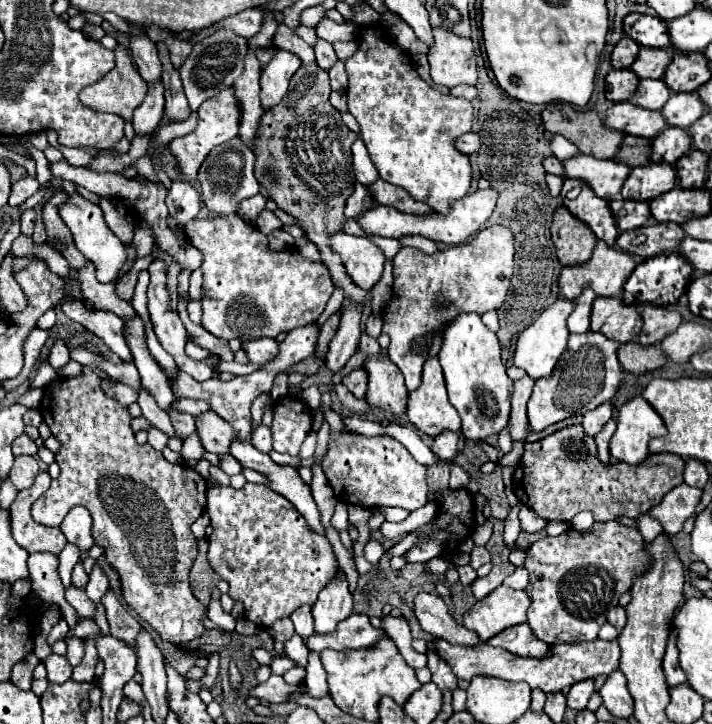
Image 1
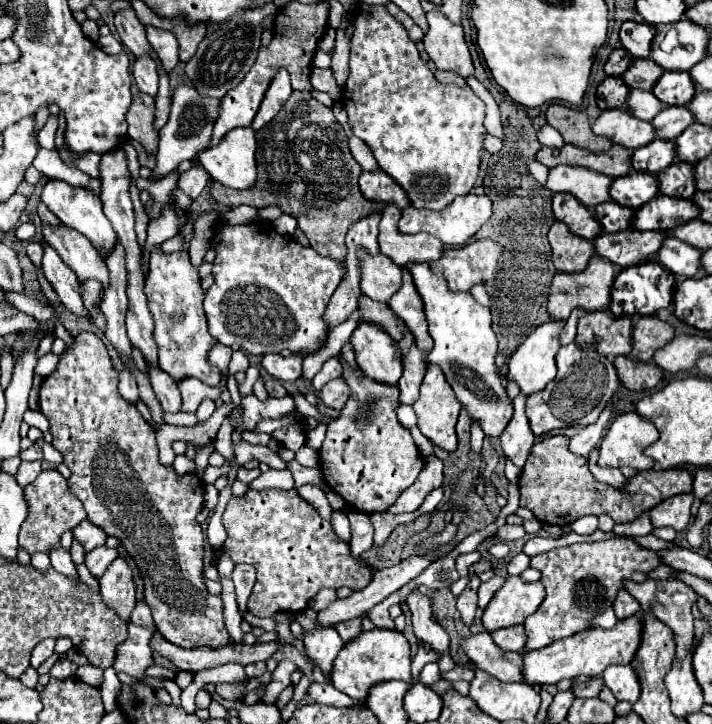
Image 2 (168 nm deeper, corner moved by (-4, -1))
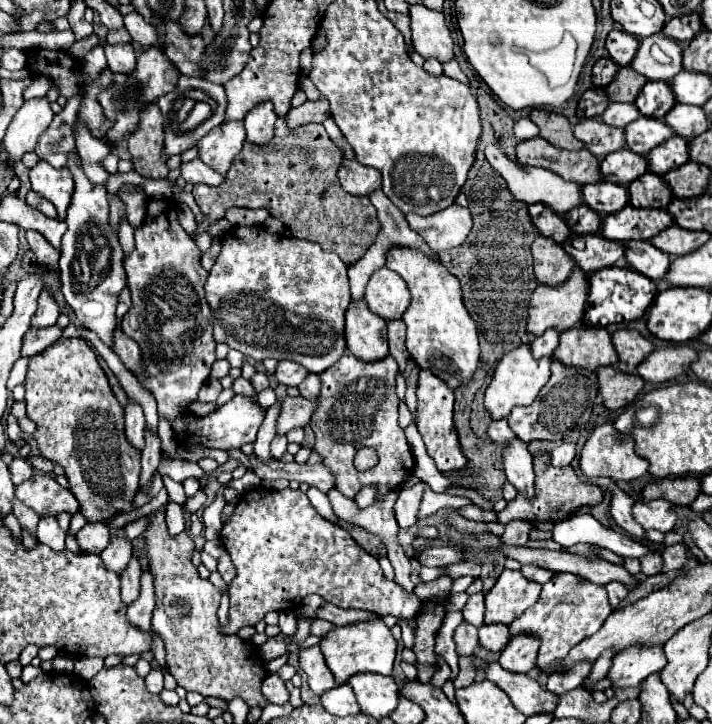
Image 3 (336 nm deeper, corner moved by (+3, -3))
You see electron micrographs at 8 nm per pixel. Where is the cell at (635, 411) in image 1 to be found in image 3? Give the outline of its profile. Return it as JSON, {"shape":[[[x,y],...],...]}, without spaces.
{"shape":[[[605,423],[595,427],[591,437],[585,441],[579,457],[579,467],[585,477],[609,477],[615,483],[619,483],[619,481],[633,481],[643,477],[647,473],[649,463],[645,463],[645,459],[635,455],[633,439],[619,435],[611,423]]]}

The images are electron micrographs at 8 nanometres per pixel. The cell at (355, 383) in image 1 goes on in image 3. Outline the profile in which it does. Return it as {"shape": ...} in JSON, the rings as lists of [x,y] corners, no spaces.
{"shape":[[[285,397],[277,417],[277,435],[287,435],[295,427],[305,427],[315,407],[315,401],[307,401],[303,397]]]}

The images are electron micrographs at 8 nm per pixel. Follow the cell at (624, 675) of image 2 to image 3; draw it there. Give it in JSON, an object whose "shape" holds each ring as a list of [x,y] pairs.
{"shape":[[[663,645],[629,647],[629,651],[621,651],[621,655],[615,655],[613,667],[607,677],[617,687],[629,687],[639,685],[645,677],[659,673],[663,667],[665,667]]]}

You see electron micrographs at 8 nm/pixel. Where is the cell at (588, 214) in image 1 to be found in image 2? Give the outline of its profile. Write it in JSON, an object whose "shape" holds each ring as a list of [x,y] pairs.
{"shape":[[[554,193],[552,209],[554,217],[558,221],[564,221],[574,235],[594,241],[594,237],[602,233],[600,223],[596,221],[596,217],[592,217],[592,211],[586,205],[580,205],[580,201],[576,201],[576,197],[572,197],[570,193]]]}

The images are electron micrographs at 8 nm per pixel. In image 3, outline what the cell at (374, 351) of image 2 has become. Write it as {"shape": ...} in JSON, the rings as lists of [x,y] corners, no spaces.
{"shape":[[[365,299],[349,303],[347,309],[347,349],[357,355],[361,361],[375,361],[383,359],[387,349],[387,323],[381,317],[369,311]]]}

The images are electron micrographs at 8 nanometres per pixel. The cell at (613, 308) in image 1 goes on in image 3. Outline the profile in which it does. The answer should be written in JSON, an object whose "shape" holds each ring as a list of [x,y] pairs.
{"shape":[[[585,325],[563,331],[553,357],[567,367],[581,367],[589,371],[615,365],[619,361],[611,343],[611,335],[603,327]]]}

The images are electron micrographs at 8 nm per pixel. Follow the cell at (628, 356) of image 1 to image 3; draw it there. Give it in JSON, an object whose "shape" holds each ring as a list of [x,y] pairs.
{"shape":[[[601,367],[595,371],[595,375],[599,393],[603,397],[603,405],[611,411],[627,407],[645,385],[645,381],[639,379],[639,375],[627,375],[617,371],[615,367]]]}

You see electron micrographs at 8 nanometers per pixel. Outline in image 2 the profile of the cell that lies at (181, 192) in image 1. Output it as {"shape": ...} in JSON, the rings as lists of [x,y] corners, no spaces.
{"shape":[[[192,167],[192,169],[188,169],[188,171],[184,171],[184,173],[180,175],[178,187],[180,187],[192,201],[196,201],[196,199],[200,197],[200,193],[204,191],[206,181],[208,181],[208,173],[206,173],[202,167]]]}

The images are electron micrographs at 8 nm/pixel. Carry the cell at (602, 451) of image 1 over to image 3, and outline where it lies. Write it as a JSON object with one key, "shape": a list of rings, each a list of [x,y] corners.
{"shape":[[[591,479],[591,483],[593,481],[601,489],[609,489],[609,493],[611,493],[611,517],[615,519],[615,523],[621,529],[625,529],[633,539],[645,539],[645,529],[631,515],[635,501],[627,493],[623,493],[617,487],[617,483],[613,483],[611,479]]]}

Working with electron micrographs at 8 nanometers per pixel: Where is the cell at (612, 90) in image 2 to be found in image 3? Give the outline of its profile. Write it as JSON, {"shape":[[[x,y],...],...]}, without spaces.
{"shape":[[[601,87],[587,89],[579,101],[579,113],[581,117],[599,117],[601,111],[605,111],[609,105],[609,99],[605,97],[605,91]]]}

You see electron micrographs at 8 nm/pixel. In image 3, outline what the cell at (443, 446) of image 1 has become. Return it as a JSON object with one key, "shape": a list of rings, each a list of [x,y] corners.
{"shape":[[[417,483],[411,489],[401,489],[401,495],[395,503],[395,515],[397,515],[399,527],[407,529],[407,527],[413,527],[417,523],[417,513],[419,513],[419,505],[421,505],[421,497],[423,497],[423,487],[425,487],[425,483]]]}

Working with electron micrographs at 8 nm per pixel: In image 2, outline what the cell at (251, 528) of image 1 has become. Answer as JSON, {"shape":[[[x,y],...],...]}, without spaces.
{"shape":[[[264,489],[264,491],[246,491],[242,497],[232,497],[228,501],[226,513],[222,517],[226,527],[226,541],[220,547],[224,555],[228,555],[236,565],[248,563],[256,567],[256,585],[248,599],[248,611],[256,617],[272,617],[274,613],[298,613],[302,611],[310,599],[322,587],[350,587],[354,591],[366,587],[372,579],[372,569],[366,567],[362,561],[352,559],[350,545],[338,539],[332,525],[324,521],[318,511],[308,505],[294,489],[280,491],[280,489]]]}

